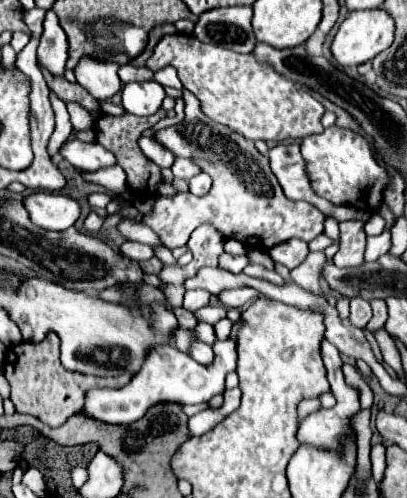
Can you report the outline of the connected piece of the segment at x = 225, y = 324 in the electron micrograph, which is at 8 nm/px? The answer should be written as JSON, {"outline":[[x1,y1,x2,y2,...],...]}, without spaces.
{"outline":[[223,318,215,324,215,334,217,334,217,340,227,340,229,334,231,334,231,328,233,328,233,322,229,318]]}

